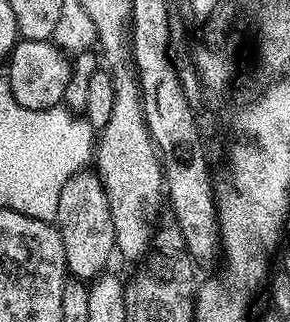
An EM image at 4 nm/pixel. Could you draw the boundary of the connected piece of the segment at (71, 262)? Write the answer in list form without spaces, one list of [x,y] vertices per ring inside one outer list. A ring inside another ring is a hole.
[[[83,168],[62,184],[62,196],[58,196],[58,212],[54,223],[62,236],[64,264],[73,278],[91,280],[105,269],[116,250],[114,224],[110,216],[110,204],[100,175]]]

